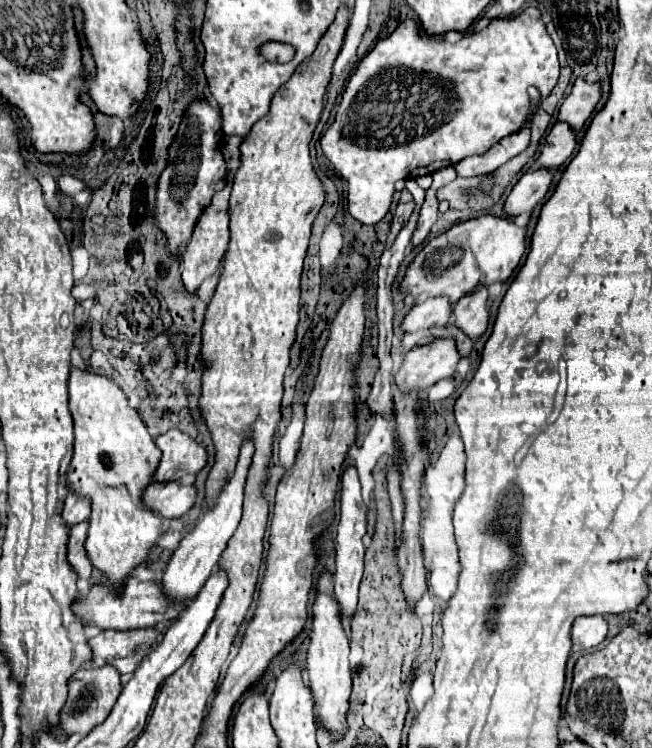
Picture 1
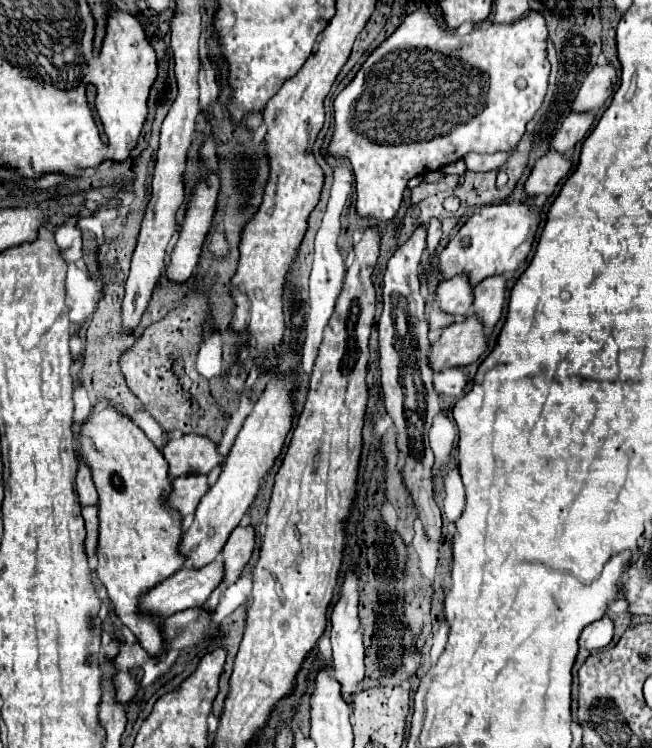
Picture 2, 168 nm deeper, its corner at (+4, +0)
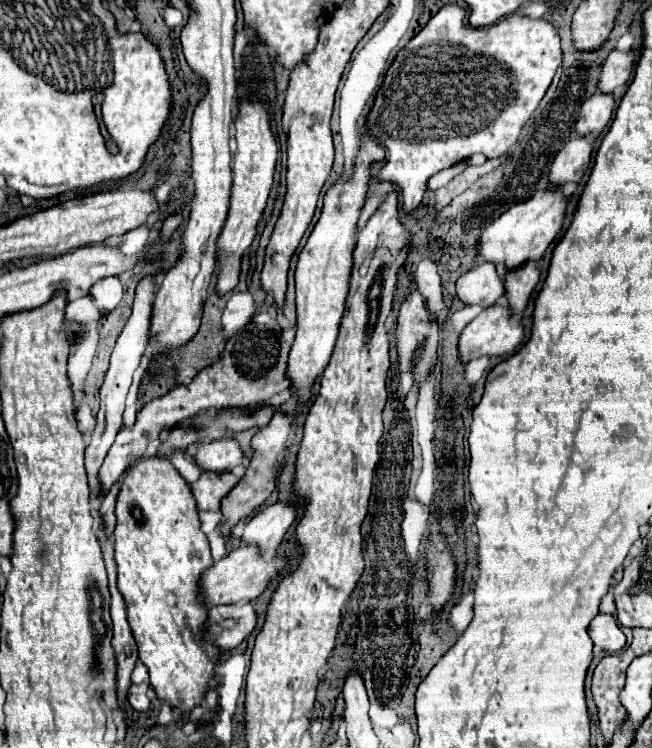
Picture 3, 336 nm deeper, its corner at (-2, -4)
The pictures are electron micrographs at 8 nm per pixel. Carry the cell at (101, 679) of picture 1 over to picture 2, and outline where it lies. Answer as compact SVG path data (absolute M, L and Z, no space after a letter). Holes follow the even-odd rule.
M118 672L112 676L114 696L120 706L124 706L136 694L136 678L130 672Z

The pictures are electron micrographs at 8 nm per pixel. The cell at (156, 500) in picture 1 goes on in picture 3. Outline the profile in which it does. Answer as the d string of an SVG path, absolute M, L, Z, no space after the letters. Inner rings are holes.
M206 472L196 484L192 484L198 510L220 510L222 500L238 482L240 476L234 476L232 472Z

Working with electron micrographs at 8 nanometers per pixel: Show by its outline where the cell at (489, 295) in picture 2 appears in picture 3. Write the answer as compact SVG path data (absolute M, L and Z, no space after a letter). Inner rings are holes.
M526 262L520 268L514 268L506 274L506 296L508 306L512 306L512 312L520 316L540 282L540 264L538 262Z

